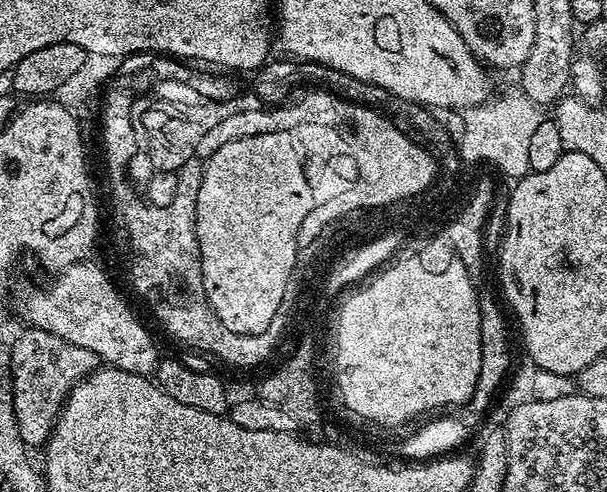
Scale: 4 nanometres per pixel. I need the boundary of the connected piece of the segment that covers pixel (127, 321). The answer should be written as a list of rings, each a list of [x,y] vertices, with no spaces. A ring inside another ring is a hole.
[[[92,260],[76,262],[53,278],[52,286],[28,286],[20,294],[20,314],[29,327],[62,336],[62,340],[78,344],[78,348],[90,348],[101,363],[113,370],[155,375],[162,351],[102,267],[95,266]]]

